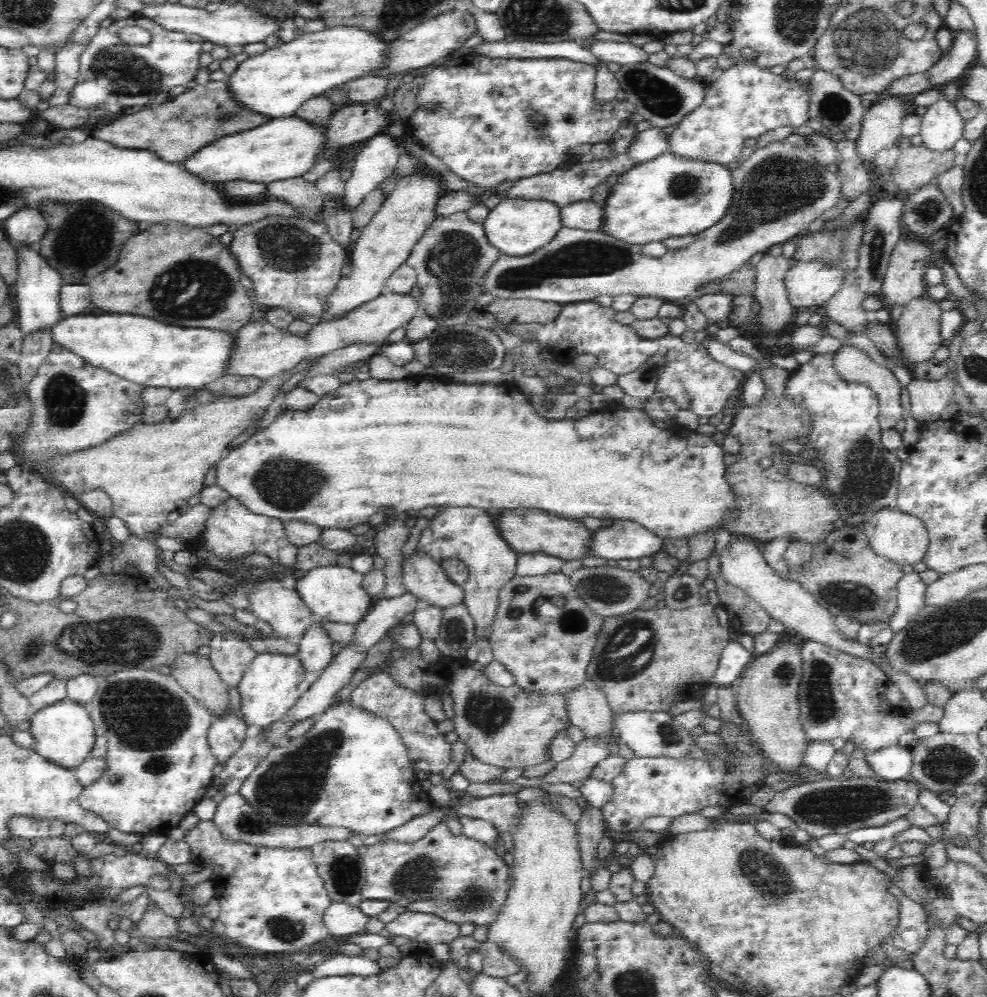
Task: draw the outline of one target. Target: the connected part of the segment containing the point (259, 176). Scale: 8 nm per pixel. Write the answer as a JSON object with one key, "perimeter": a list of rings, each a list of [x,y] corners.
{"perimeter":[[[295,116],[276,118],[264,126],[214,140],[212,144],[202,146],[190,158],[180,162],[180,165],[216,186],[233,180],[268,184],[275,180],[301,177],[320,164],[326,152],[326,136],[325,126],[313,126]]]}

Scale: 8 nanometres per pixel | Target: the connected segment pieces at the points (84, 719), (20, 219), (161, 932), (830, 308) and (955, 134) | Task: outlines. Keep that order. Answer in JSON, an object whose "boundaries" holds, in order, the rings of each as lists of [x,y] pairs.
{"boundaries":[[[[64,698],[64,700],[54,702],[48,708],[31,713],[29,721],[31,725],[29,731],[35,741],[33,749],[42,758],[49,760],[54,765],[74,769],[90,757],[97,736],[94,734],[93,720],[85,706]]],[[[26,205],[3,220],[1,227],[5,237],[12,243],[21,242],[39,250],[39,242],[47,231],[47,222],[38,207]]],[[[160,908],[146,910],[141,920],[135,925],[140,934],[148,940],[174,938],[180,934],[182,929],[178,926],[178,919],[168,916]]],[[[849,273],[844,286],[824,304],[829,320],[840,323],[848,335],[866,335],[867,312],[862,306],[864,295],[855,287],[855,274]]],[[[942,96],[926,107],[926,114],[921,118],[922,145],[932,152],[946,152],[963,138],[964,126],[965,121],[958,115],[954,101]]]]}

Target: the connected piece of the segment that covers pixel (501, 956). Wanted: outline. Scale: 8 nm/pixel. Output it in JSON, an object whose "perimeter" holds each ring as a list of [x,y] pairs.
{"perimeter":[[[486,941],[480,944],[478,949],[483,959],[482,973],[487,976],[507,980],[508,976],[522,972],[518,961],[502,951],[496,944]]]}

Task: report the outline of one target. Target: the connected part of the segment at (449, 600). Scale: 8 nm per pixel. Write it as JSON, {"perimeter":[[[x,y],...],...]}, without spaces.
{"perimeter":[[[415,551],[402,560],[402,579],[407,593],[424,606],[436,606],[442,610],[464,603],[460,585],[452,582],[443,571],[441,563],[427,554]]]}

